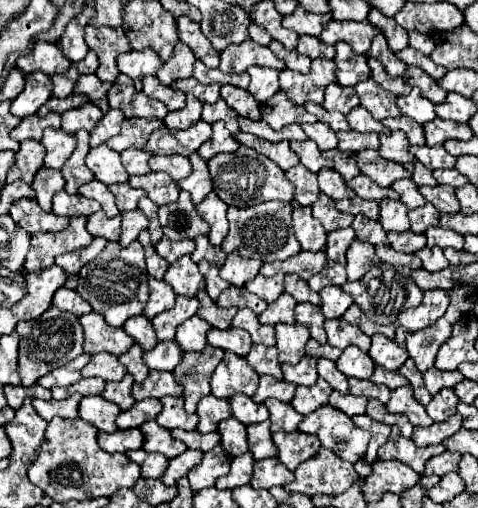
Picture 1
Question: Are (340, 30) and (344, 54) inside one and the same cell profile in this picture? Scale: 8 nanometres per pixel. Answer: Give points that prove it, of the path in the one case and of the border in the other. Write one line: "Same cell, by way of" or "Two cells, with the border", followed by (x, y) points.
Two cells, with the border (334, 46), (336, 43), (343, 41), (348, 43), (348, 45), (351, 45), (354, 48), (355, 52), (358, 53), (358, 55), (367, 56)

